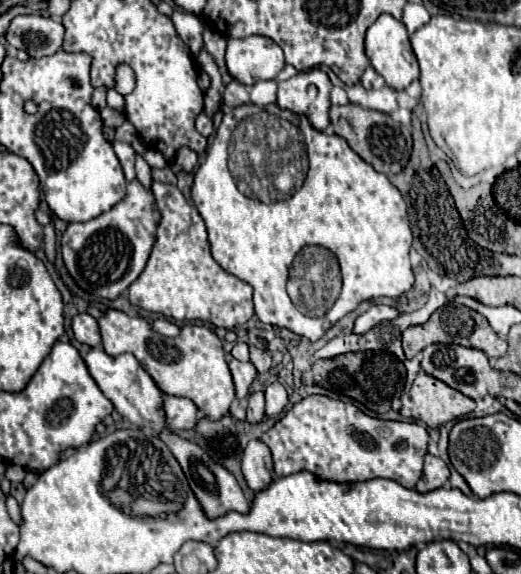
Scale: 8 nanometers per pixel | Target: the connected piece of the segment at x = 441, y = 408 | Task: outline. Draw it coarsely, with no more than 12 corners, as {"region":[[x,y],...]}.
{"region":[[422,371],[402,395],[406,419],[438,427],[474,399]]}

